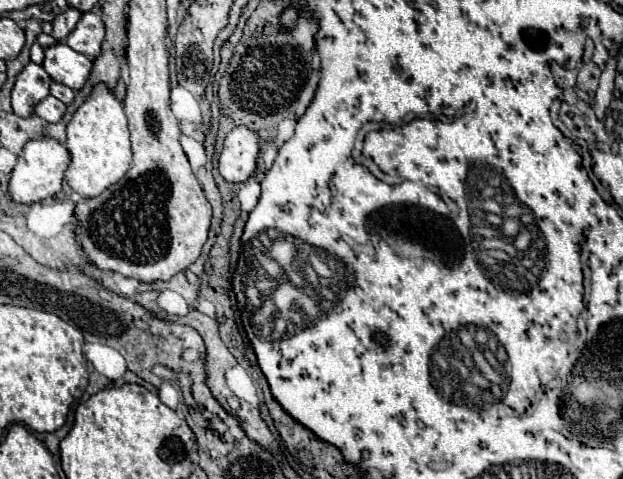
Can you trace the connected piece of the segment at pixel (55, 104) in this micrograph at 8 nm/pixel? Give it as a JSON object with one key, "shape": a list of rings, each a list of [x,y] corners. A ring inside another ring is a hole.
{"shape":[[[54,96],[44,98],[44,102],[40,102],[40,106],[36,106],[36,116],[44,118],[46,122],[60,122],[64,112],[66,112],[66,104]]]}

